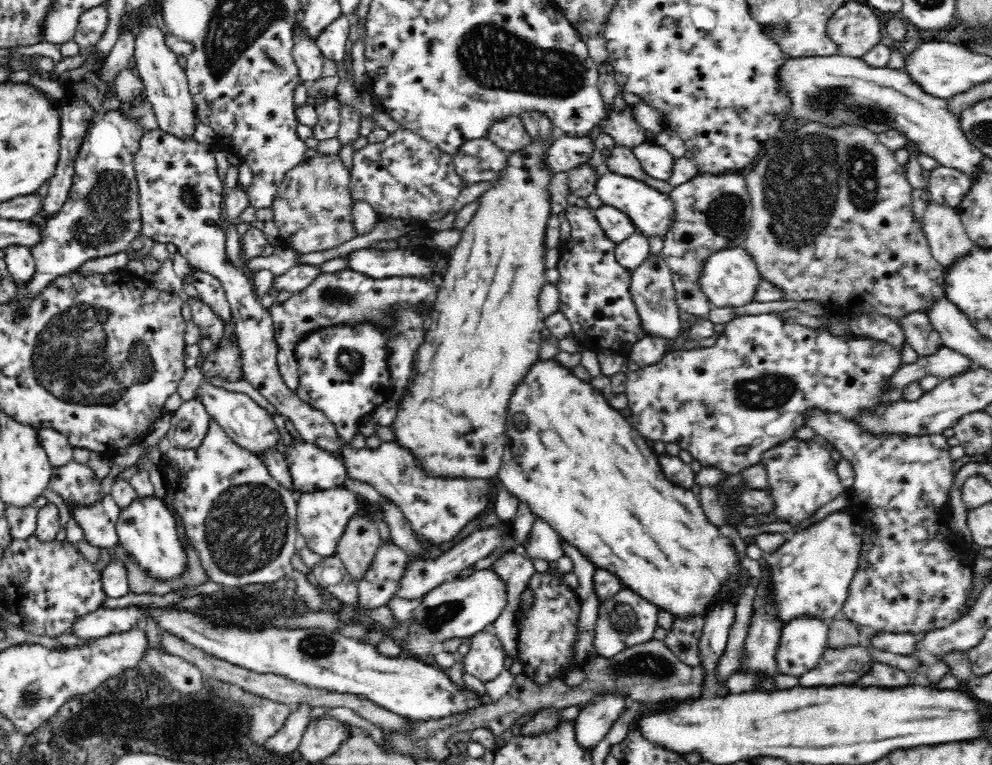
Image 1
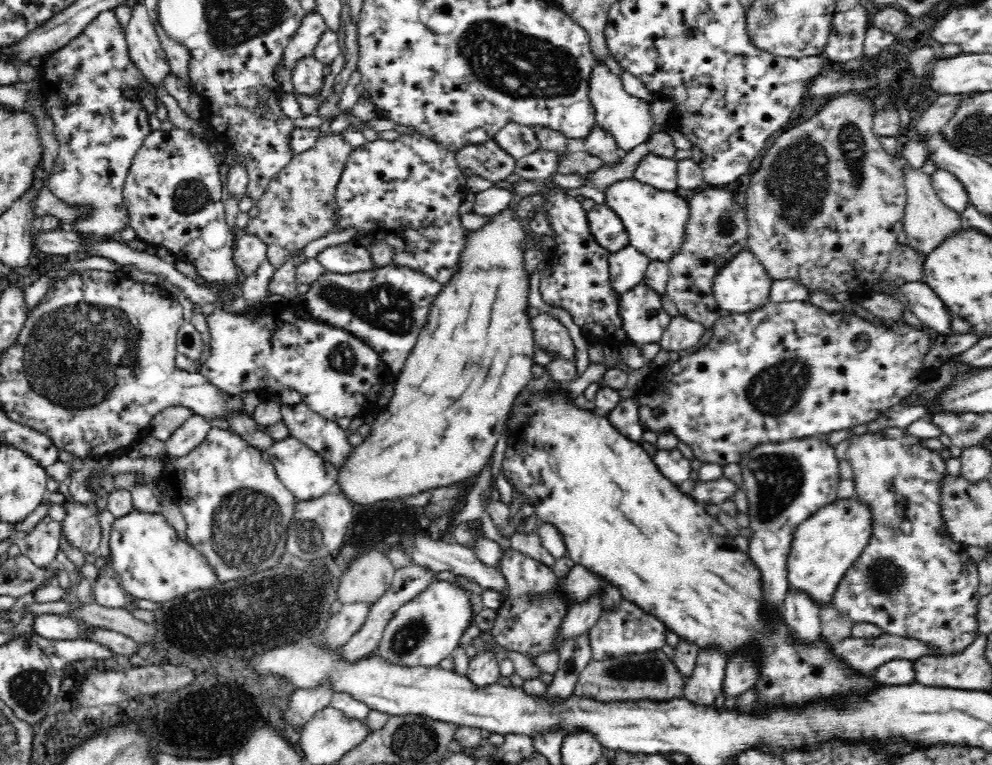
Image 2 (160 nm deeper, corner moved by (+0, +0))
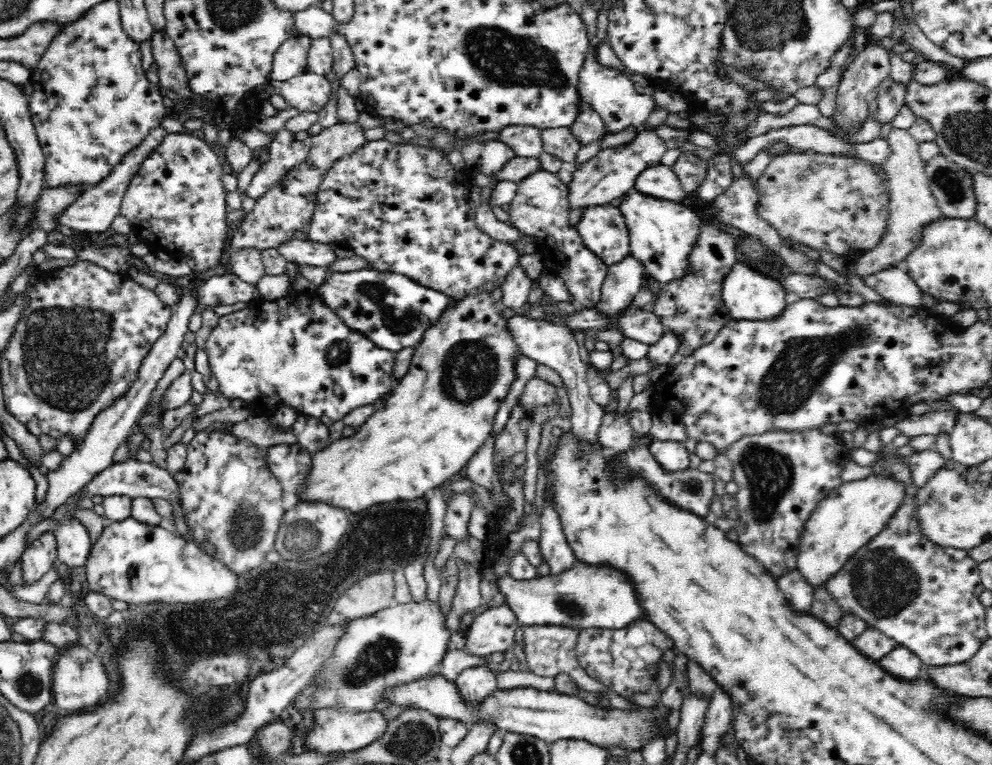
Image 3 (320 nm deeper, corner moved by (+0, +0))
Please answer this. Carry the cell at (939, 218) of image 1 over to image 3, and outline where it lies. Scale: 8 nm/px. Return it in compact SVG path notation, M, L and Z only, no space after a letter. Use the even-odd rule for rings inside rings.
M893 128L888 136L890 155L882 164L882 170L887 174L888 187L890 187L890 226L883 236L883 241L878 248L864 252L858 260L854 262L855 271L860 278L868 278L876 272L886 268L903 265L904 261L924 240L924 230L932 222L938 222L940 218L945 218L940 211L936 197L930 189L930 181L926 176L926 163L921 159L918 145L914 137L907 130Z

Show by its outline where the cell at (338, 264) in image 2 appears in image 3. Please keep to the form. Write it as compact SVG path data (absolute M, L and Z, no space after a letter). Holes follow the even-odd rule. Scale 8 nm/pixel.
M294 239L280 246L279 249L288 261L296 261L300 265L319 266L324 270L330 270L340 260L336 250L330 244L320 244L309 240Z

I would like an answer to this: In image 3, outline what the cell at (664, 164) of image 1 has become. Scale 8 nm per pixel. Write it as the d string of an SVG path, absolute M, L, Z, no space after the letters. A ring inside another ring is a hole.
M660 163L640 173L635 180L634 189L676 202L684 200L687 194L683 191L674 169Z

